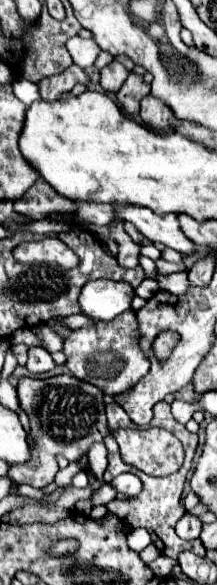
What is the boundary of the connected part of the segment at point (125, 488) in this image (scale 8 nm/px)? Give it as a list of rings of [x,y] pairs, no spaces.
[[[120,474],[110,484],[116,488],[118,494],[126,494],[126,496],[136,496],[142,490],[142,482],[134,474]]]

